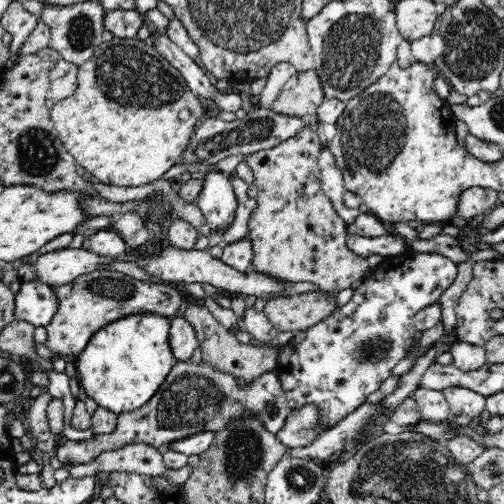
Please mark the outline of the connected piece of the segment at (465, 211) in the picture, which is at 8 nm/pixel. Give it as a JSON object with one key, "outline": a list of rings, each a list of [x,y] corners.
{"outline":[[[480,186],[466,188],[456,202],[455,219],[464,222],[480,214],[487,214],[495,203],[499,204],[496,196],[498,192],[489,188]]]}

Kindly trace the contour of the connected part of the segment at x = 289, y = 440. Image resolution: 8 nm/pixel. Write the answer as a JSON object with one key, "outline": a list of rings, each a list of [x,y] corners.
{"outline":[[[315,403],[302,404],[298,408],[290,408],[284,426],[274,433],[284,446],[306,446],[312,442],[325,428],[321,422],[321,410]]]}

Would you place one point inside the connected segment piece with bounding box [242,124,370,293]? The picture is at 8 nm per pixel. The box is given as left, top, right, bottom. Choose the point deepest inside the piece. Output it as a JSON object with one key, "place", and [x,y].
{"place":[296,235]}

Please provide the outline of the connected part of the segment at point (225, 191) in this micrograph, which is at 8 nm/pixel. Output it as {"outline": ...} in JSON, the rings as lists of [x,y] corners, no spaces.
{"outline":[[[210,170],[202,178],[202,190],[196,204],[213,232],[225,232],[234,220],[238,202],[230,181],[230,176],[216,170]]]}

